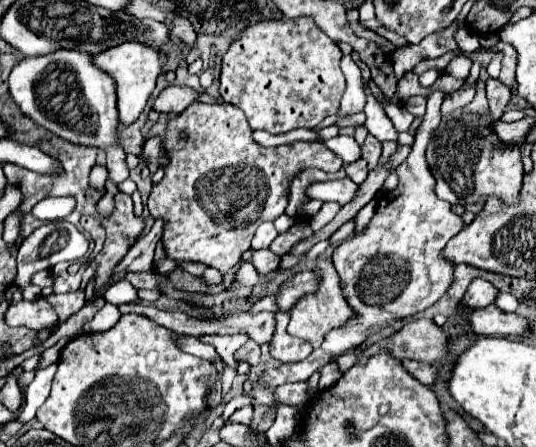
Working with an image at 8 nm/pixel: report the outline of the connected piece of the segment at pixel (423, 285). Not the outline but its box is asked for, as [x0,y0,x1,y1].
[258,92,464,388]

